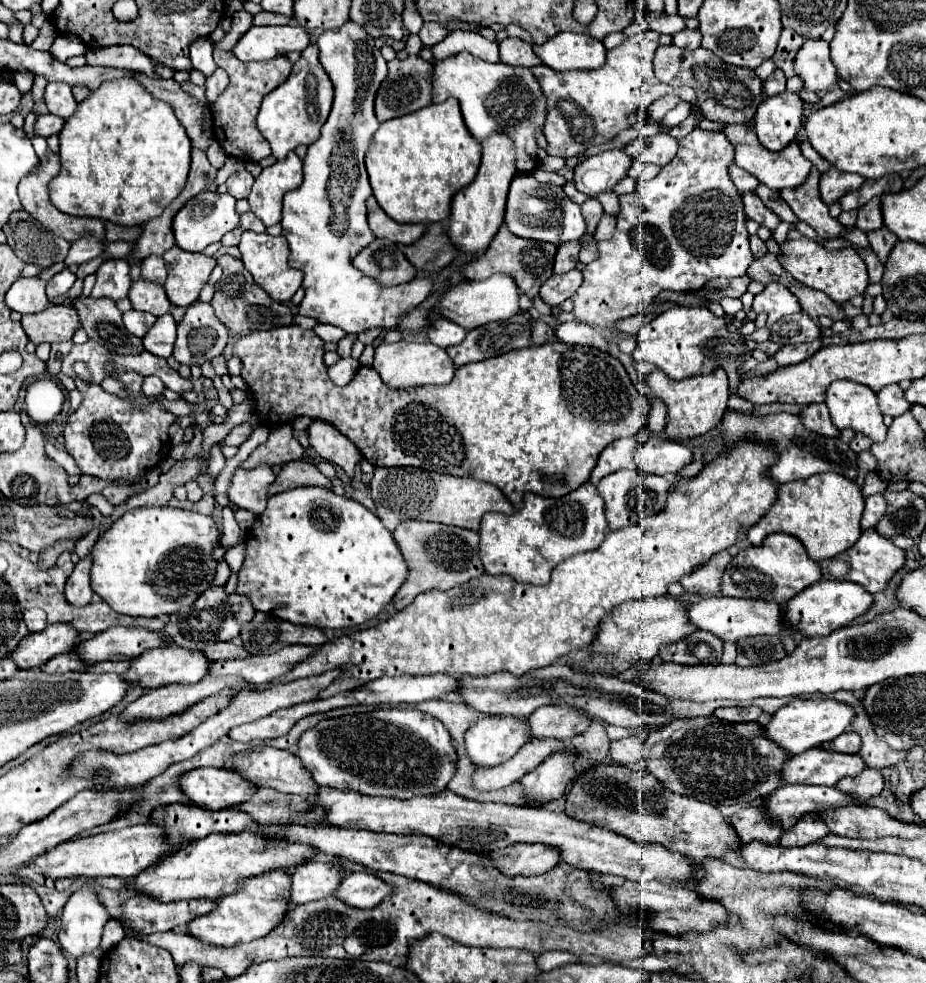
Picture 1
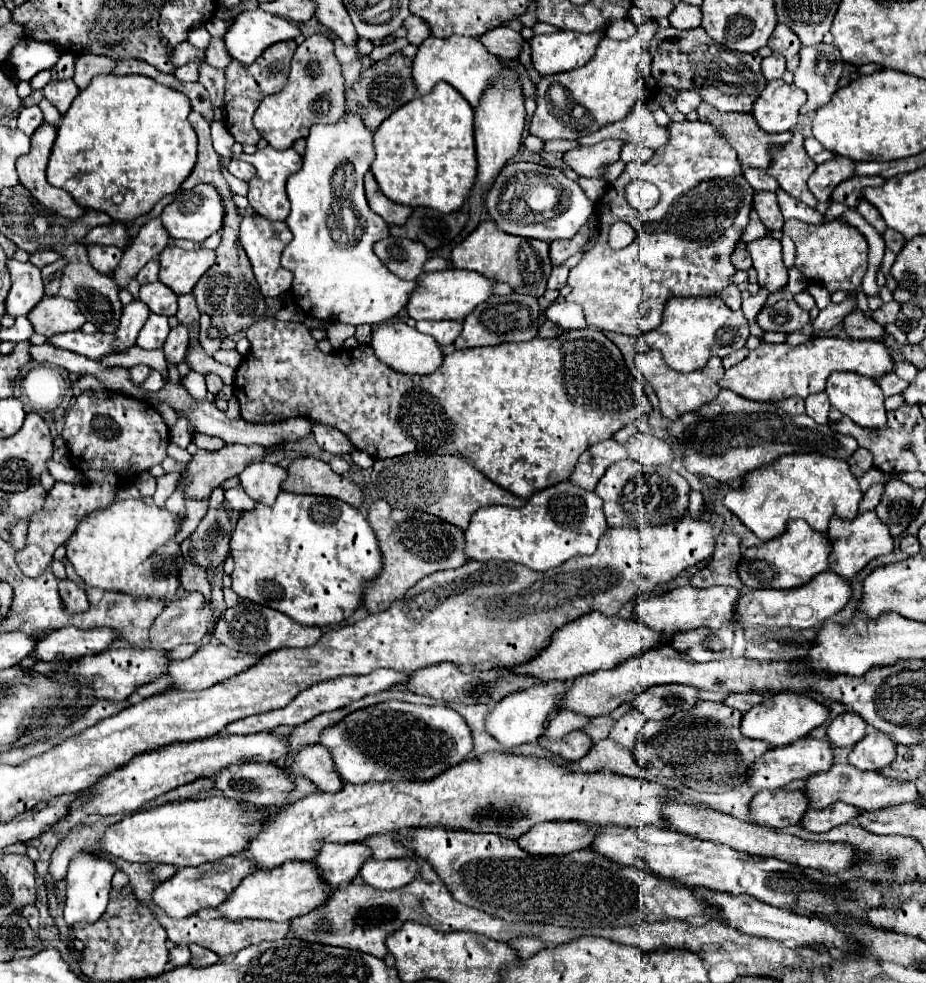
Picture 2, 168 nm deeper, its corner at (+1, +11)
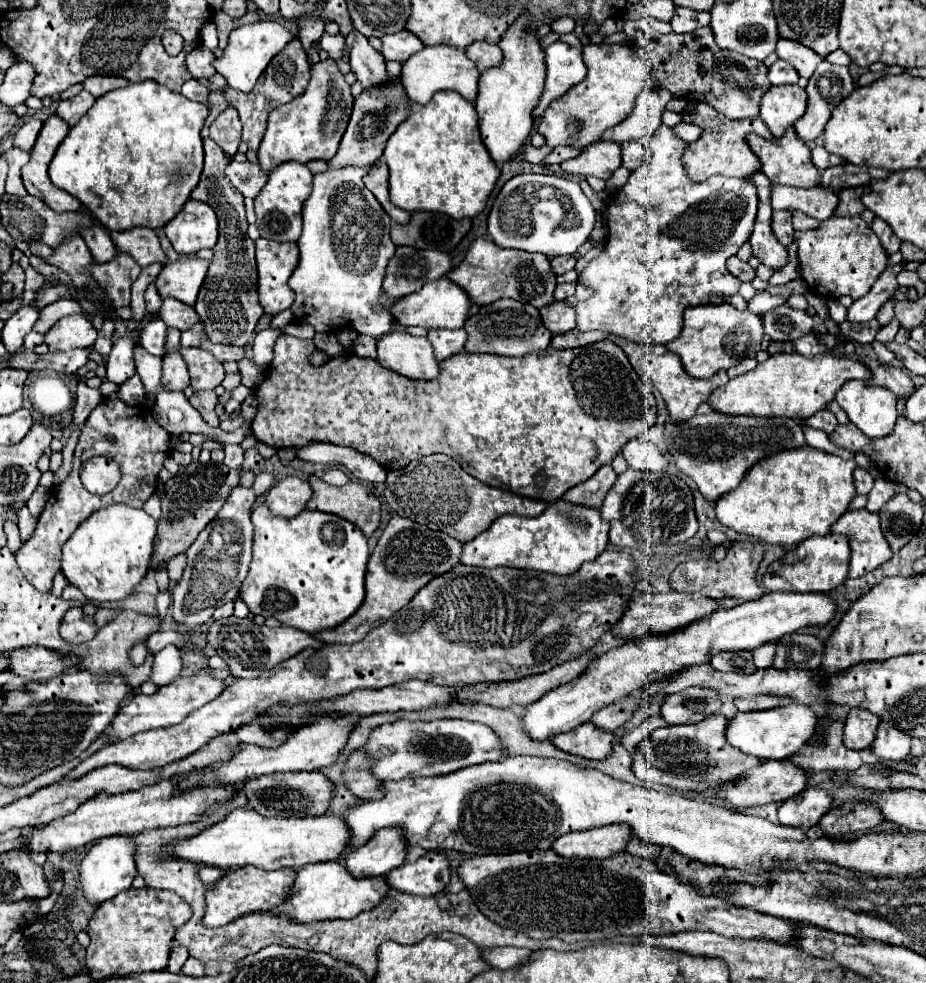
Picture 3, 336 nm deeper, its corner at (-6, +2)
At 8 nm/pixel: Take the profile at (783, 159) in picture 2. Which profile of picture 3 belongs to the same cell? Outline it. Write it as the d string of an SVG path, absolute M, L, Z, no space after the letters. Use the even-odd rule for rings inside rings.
M788 127L784 137L766 141L758 135L748 135L748 143L752 147L752 151L758 155L760 163L762 163L762 173L778 185L790 185L790 187L800 187L800 189L810 189L810 187L818 187L820 185L820 171L814 167L812 159L810 159L810 149L806 147L806 143L796 135L794 127Z

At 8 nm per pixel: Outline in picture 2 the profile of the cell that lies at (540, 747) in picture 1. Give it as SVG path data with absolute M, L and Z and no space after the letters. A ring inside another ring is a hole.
M559 710L557 716L549 722L545 736L557 740L557 738L563 738L565 734L569 734L573 730L581 730L589 722L591 722L591 718L587 718L587 716L581 716L581 714L571 712L571 710Z

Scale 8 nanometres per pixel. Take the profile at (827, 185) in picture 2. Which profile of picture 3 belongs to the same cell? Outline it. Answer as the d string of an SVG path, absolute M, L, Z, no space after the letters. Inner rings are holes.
M772 185L772 207L788 209L788 211L804 211L810 217L820 221L834 215L838 205L838 193L830 187L814 187L814 189L796 189L784 185Z

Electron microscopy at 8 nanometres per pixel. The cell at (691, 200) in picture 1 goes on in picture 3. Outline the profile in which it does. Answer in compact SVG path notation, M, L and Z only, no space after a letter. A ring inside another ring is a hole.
M662 125L648 141L650 161L630 173L628 183L608 203L608 239L604 251L578 273L578 281L592 289L592 297L576 305L580 331L608 331L610 335L632 343L666 345L682 331L682 311L686 307L710 305L712 297L728 301L740 291L742 281L726 269L728 257L736 255L742 243L752 235L758 195L750 179L714 175L704 183L692 183L684 171L682 155L688 143L672 127Z

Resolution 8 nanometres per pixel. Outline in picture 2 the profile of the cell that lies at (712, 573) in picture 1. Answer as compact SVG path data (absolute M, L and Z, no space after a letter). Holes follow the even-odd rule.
M719 534L713 562L691 576L691 586L695 588L709 588L709 586L733 586L737 590L745 590L739 580L737 564L741 560L741 538L737 534Z

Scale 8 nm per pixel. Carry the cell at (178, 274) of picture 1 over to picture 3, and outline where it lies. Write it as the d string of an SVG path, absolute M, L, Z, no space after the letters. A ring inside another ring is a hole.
M188 257L186 261L166 263L156 279L158 293L162 297L174 297L186 305L196 301L202 281L208 273L208 261L198 257Z

